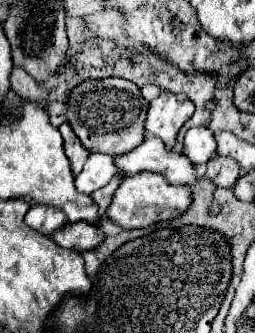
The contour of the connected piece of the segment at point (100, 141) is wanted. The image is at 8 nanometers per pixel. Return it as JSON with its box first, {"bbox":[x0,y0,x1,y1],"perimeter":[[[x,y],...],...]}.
{"bbox":[66,79,148,157],"perimeter":[[[86,79],[78,83],[66,101],[68,123],[80,137],[88,151],[100,151],[112,157],[132,151],[144,139],[144,119],[148,103],[144,101],[138,85],[126,79]]]}

